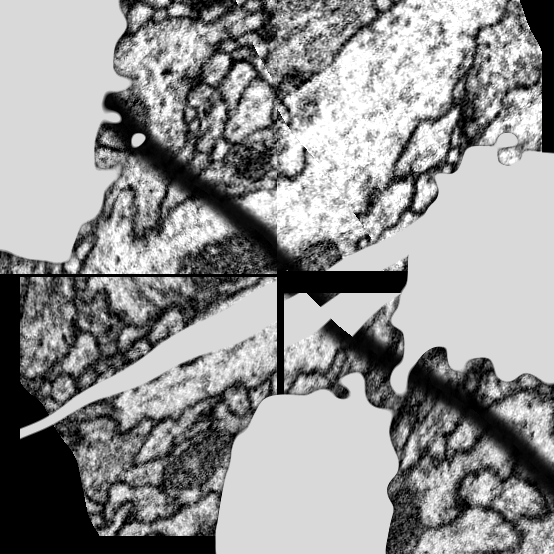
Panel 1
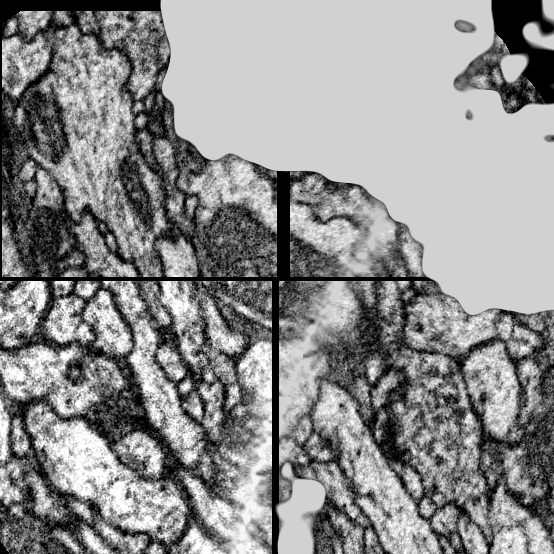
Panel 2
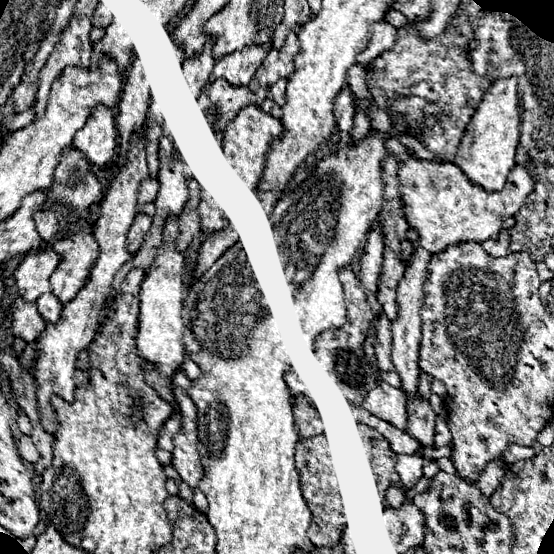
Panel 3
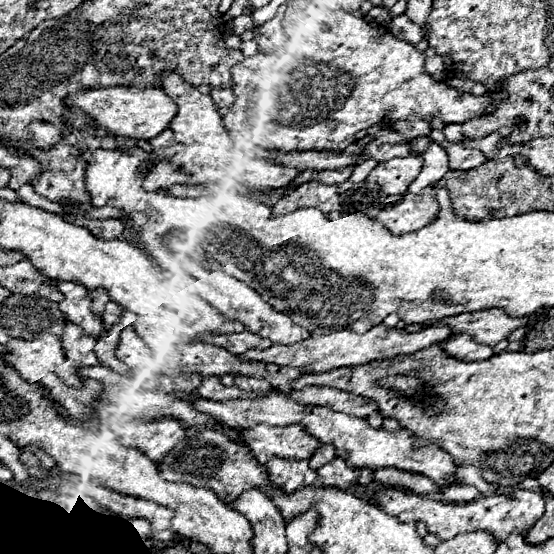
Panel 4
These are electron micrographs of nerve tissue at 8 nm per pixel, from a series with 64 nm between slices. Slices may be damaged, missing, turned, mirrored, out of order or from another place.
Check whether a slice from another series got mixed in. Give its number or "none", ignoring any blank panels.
none

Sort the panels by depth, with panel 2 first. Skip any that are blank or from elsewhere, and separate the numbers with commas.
2, 3, 4, 1

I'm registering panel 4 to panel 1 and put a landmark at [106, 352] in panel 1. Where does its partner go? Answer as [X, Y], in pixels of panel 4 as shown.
[44, 191]

